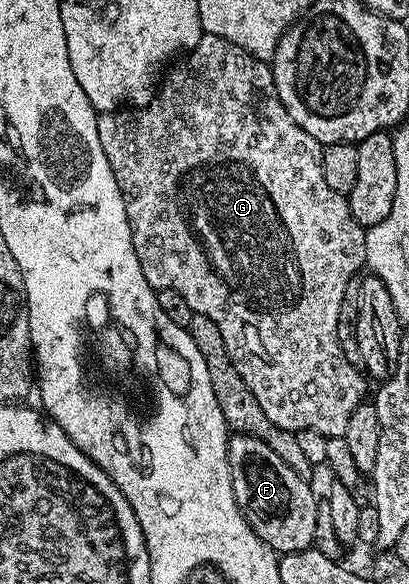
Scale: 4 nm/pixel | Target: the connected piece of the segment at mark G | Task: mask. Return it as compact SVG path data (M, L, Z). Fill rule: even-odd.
M205 33L187 55L186 61L188 63L181 70L174 71L172 75L169 73L163 79L162 85L156 91L156 97L149 106L104 112L96 120L98 140L102 140L102 152L106 152L106 160L110 160L114 180L118 180L118 188L124 197L134 252L138 256L138 264L142 264L142 276L146 276L153 290L170 288L178 292L178 296L182 296L182 300L190 304L193 314L201 314L214 320L214 324L218 324L218 332L222 332L222 341L226 344L226 352L234 368L238 368L242 380L246 380L246 388L254 392L254 400L258 400L262 412L266 412L266 416L270 416L270 420L274 420L278 428L293 432L313 430L322 432L322 436L327 438L342 438L346 432L346 424L350 424L350 412L354 412L354 408L358 408L358 404L366 398L365 375L344 359L336 335L346 284L350 279L357 277L361 273L360 266L362 270L365 265L365 227L354 220L347 197L334 192L334 188L326 184L322 176L324 146L318 140L314 140L310 132L298 128L290 112L286 112L278 96L278 88L274 84L269 63L250 56L250 52L238 48L238 44L230 40L222 40L218 36ZM188 260L192 260L194 266L190 276Z

